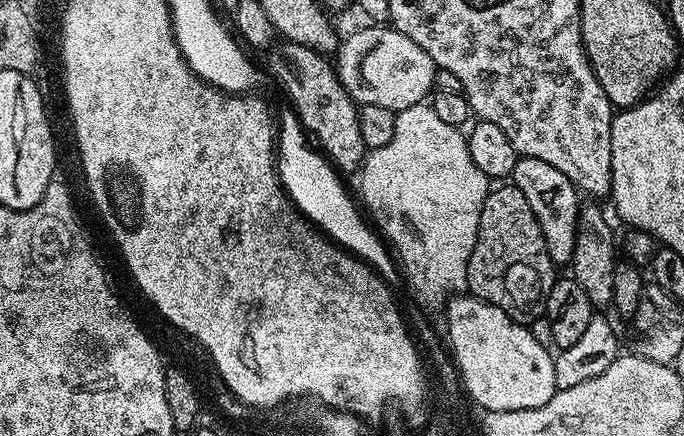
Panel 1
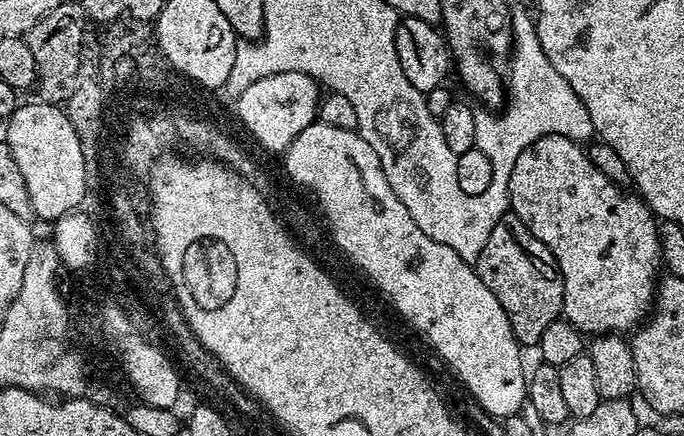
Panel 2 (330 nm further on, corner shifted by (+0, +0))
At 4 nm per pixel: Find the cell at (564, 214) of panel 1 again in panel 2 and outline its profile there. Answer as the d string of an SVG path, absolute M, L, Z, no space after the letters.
M544 136L538 138L532 145L526 146L518 156L514 168L510 171L508 203L511 215L517 216L521 222L530 230L538 242L542 242L554 254L556 265L560 268L560 276L564 280L564 311L563 319L569 320L576 329L582 334L624 334L629 330L635 329L649 315L650 307L654 298L654 289L658 283L656 271L661 271L662 257L660 254L660 229L657 217L652 215L648 205L640 199L639 195L625 190L621 185L610 182L594 162L590 162L587 151L579 143L570 138L562 136Z

